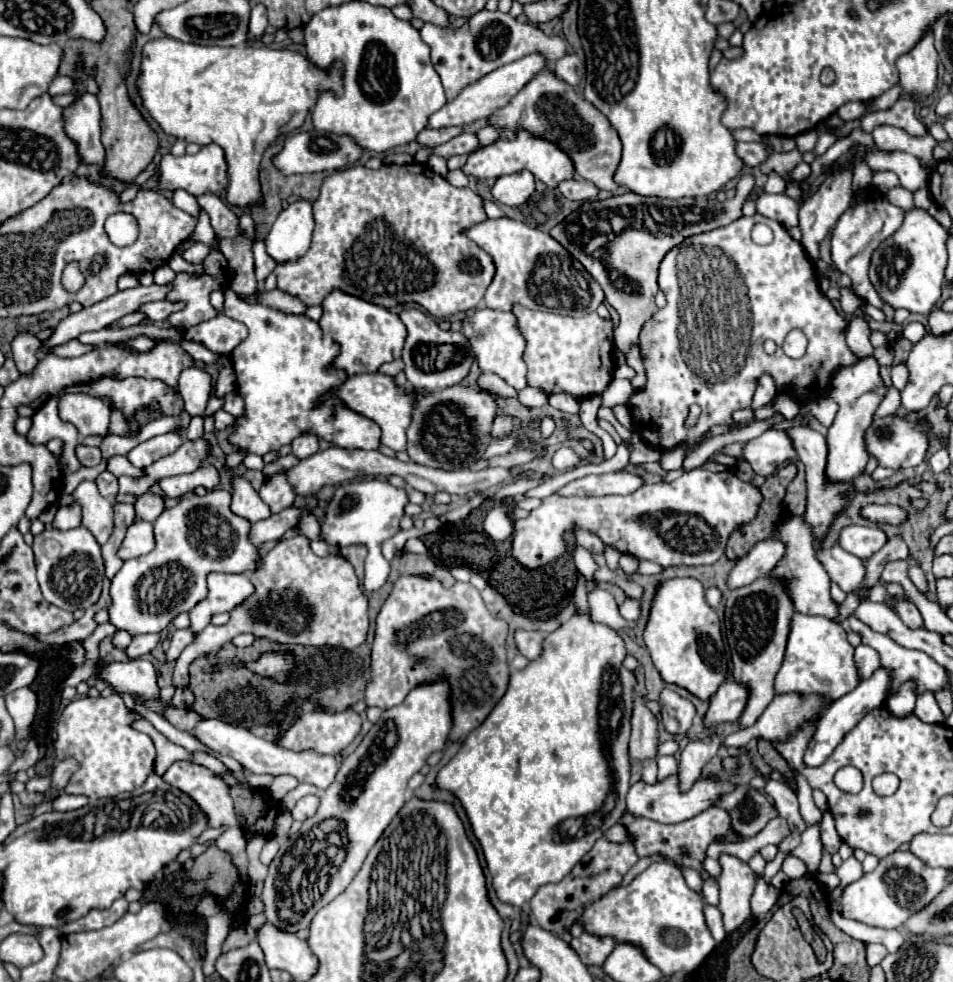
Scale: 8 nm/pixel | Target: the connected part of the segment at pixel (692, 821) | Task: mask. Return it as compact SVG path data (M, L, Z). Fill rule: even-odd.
M712 806L712 808L708 808L708 810L700 812L700 814L696 814L694 818L688 818L688 820L678 822L678 824L672 824L672 826L666 826L666 824L660 824L660 822L652 822L652 820L646 820L646 818L634 818L634 816L624 816L622 818L622 824L628 828L628 834L634 840L634 848L636 848L638 856L664 854L666 858L676 860L676 864L690 866L690 868L698 870L702 876L708 876L708 872L704 872L702 866L700 866L700 862L704 858L704 850L718 836L724 836L728 842L740 840L740 838L736 838L732 834L728 812L724 812L724 810L716 808L716 806Z

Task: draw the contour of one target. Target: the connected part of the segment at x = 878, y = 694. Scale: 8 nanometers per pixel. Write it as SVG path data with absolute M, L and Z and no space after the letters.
M878 668L868 680L860 682L852 692L844 694L842 698L838 698L818 720L816 724L816 730L808 742L808 748L804 752L804 764L810 766L810 768L816 768L816 766L822 766L826 762L826 758L832 754L832 750L844 740L844 736L874 708L880 708L886 700L886 690L888 690L888 684L890 684L890 670L886 668Z

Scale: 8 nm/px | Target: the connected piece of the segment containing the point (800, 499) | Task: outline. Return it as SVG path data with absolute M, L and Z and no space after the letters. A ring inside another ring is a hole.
M796 462L796 466L798 466L798 474L788 486L784 504L786 504L786 510L790 514L798 514L800 516L806 510L806 480L804 480L804 464Z

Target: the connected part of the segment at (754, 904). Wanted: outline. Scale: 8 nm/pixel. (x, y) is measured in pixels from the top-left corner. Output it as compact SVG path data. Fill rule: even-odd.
M762 878L756 880L756 890L754 890L754 898L750 902L750 908L752 908L752 916L754 918L764 918L764 914L776 904L780 892L774 888L774 886L768 886L764 884Z

